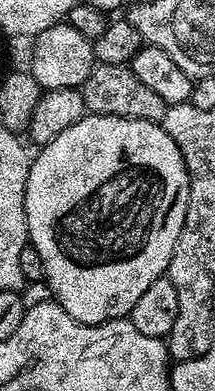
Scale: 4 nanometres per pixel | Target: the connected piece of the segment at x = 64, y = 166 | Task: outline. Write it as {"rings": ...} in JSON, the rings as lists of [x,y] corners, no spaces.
{"rings":[[[88,113],[58,133],[54,141],[35,152],[24,194],[28,241],[42,257],[52,299],[79,323],[105,323],[131,316],[138,297],[154,281],[165,278],[186,221],[189,193],[186,161],[174,145],[174,137],[160,123]]]}

